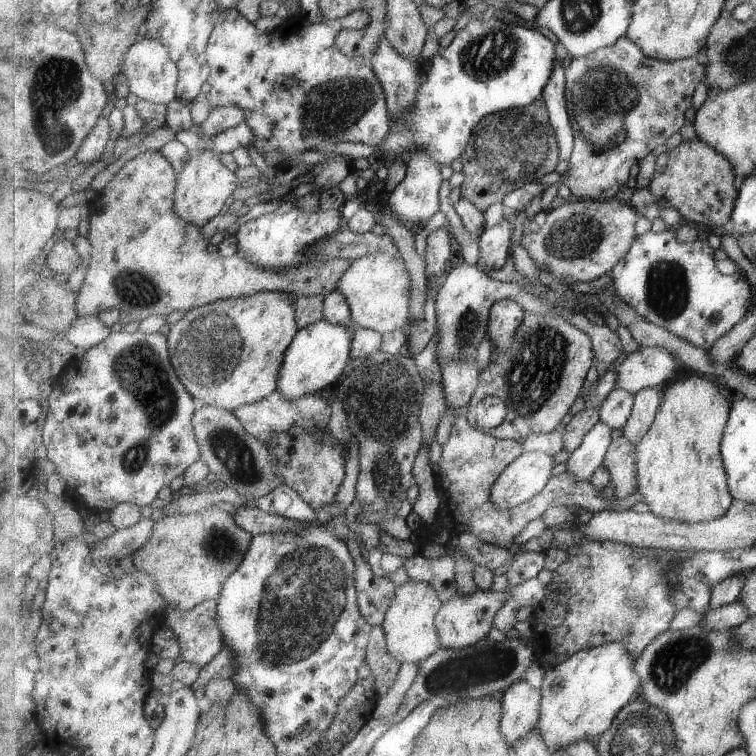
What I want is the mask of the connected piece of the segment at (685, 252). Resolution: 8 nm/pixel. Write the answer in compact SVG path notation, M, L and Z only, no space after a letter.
M675 228L660 233L650 230L637 236L630 252L612 270L615 293L643 318L708 351L753 310L753 290L749 281L742 272L724 275L719 270L718 260L713 258L713 250L707 241L681 242L675 235Z

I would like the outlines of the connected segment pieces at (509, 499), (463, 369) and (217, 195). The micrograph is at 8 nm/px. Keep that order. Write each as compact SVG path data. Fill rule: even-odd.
M523 451L495 481L490 501L499 510L505 510L535 499L550 484L553 468L555 460L549 453Z
M475 361L449 363L442 366L442 385L445 391L446 403L453 413L457 408L468 408L476 393L480 377Z
M212 149L202 150L187 161L184 169L178 174L178 186L175 189L175 212L187 222L203 228L213 218L221 214L223 206L231 198L231 194L241 186L237 177L221 162L221 158Z

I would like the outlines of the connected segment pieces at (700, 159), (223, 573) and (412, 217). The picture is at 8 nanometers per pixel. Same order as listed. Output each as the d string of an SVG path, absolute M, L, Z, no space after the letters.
M697 136L690 141L683 140L674 149L661 153L657 157L656 163L657 170L650 184L650 189L662 209L675 208L675 210L681 212L682 217L687 222L695 222L699 226L709 226L711 230L716 227L728 228L727 222L732 219L734 206L740 193L739 176L735 172L733 163L728 158L719 154L715 147Z
M216 506L188 515L175 513L154 524L149 542L134 552L133 563L155 579L168 605L187 612L203 601L218 600L224 582L239 570L253 540L254 534L240 527L234 515Z
M420 151L411 152L411 160L407 165L407 178L397 186L393 196L389 198L389 209L401 222L419 230L442 208L440 205L440 190L443 184L442 166L429 154Z

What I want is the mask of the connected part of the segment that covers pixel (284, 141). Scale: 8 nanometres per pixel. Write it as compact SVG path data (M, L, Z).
M235 8L226 10L226 19L224 22L213 29L210 36L210 44L206 50L207 62L212 68L212 73L208 80L210 91L207 93L205 99L209 101L214 109L227 105L239 105L245 111L245 124L249 125L254 132L254 142L252 145L263 158L265 158L265 162L269 167L275 169L276 166L282 165L283 163L292 166L292 161L297 162L299 155L317 150L318 144L324 147L330 143L335 144L336 142L346 142L377 146L378 144L381 144L391 132L393 116L391 116L390 110L388 109L386 94L383 90L382 83L377 78L369 61L347 56L336 47L337 35L341 30L349 29L349 26L361 26L361 24L359 24L359 14L351 14L351 16L342 19L329 20L323 18L319 24L313 24L308 20L304 13L298 13L290 18L285 18L275 31L264 33L255 28L250 19L245 18L245 16L239 13L238 9Z

